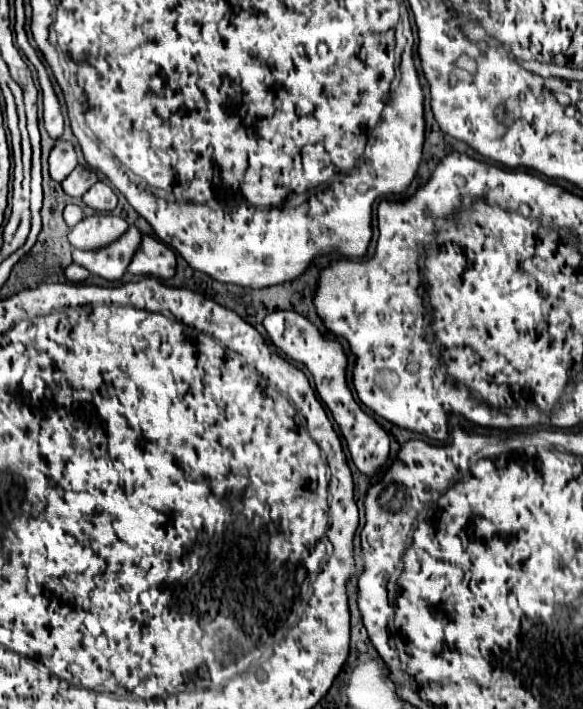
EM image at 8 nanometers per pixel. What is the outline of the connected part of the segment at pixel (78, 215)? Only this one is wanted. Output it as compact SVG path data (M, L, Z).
M66 205L66 209L64 209L64 221L66 221L68 227L74 227L82 217L84 215L82 215L82 209L78 205Z

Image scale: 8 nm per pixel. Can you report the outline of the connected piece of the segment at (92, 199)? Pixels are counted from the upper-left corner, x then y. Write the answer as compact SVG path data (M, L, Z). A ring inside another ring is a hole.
M98 181L94 187L90 187L88 193L82 197L82 201L94 211L112 211L118 205L118 199L116 199L116 193L112 191L112 187L108 187L102 181Z

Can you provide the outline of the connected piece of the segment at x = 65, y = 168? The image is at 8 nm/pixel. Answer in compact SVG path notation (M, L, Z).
M56 141L54 149L50 151L50 159L48 159L48 165L50 165L50 177L58 183L62 183L72 171L74 167L78 165L76 161L76 151L70 143L66 141Z

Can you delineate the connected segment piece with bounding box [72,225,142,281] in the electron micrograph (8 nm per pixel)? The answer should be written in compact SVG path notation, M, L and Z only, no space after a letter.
M132 225L118 241L114 241L114 245L110 243L106 249L96 249L96 251L74 249L72 259L76 265L88 269L92 275L98 275L108 281L118 281L126 273L140 241L142 233L138 231L138 227Z

